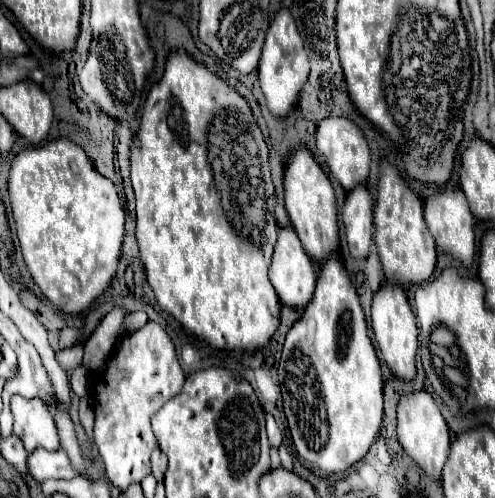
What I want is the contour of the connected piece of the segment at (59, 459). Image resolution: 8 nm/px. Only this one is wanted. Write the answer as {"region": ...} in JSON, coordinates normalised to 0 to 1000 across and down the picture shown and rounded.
{"region":[[[67,904],[55,920],[55,940],[59,952],[67,956],[71,968],[91,968],[91,964],[143,964],[152,960],[147,936],[139,936],[135,912],[127,904]]]}

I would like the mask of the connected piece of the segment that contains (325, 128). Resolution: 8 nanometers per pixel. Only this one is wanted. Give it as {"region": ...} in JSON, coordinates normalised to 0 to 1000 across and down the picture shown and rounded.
{"region":[[[669,233],[669,237],[648,241],[640,253],[640,301],[653,309],[669,345],[677,349],[677,357],[689,365],[689,373],[701,386],[741,361],[745,329],[749,329],[745,293],[741,293],[741,281],[737,281],[729,257],[721,249],[713,249],[705,237]]]}

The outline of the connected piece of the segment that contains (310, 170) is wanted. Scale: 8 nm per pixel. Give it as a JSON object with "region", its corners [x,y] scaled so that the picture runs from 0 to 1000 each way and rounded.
{"region":[[[604,293],[592,301],[584,329],[576,337],[572,353],[576,369],[576,418],[588,438],[592,458],[600,462],[608,490],[616,506],[628,510],[632,522],[657,522],[665,510],[673,510],[685,494],[685,470],[681,470],[681,418],[677,418],[677,386],[673,373],[653,345],[648,329],[632,317],[620,293]]]}

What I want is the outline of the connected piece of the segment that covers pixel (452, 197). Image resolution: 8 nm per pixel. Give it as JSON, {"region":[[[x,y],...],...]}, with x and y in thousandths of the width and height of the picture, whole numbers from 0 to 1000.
{"region":[[[931,378],[887,382],[883,390],[867,394],[859,402],[859,442],[863,442],[867,466],[879,478],[883,502],[923,518],[935,534],[947,534],[956,526],[956,514],[960,514],[960,470],[956,470],[960,438],[956,438],[956,430],[947,422],[943,398],[939,398]]]}

